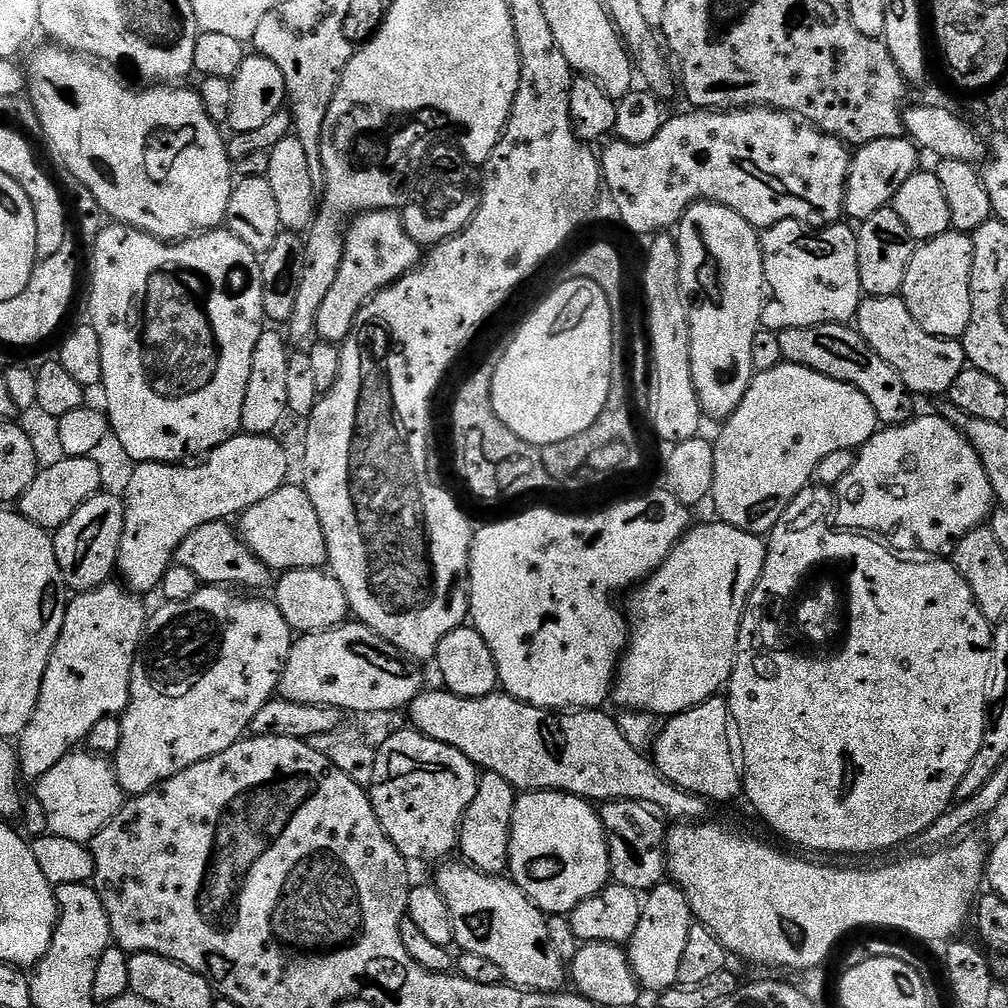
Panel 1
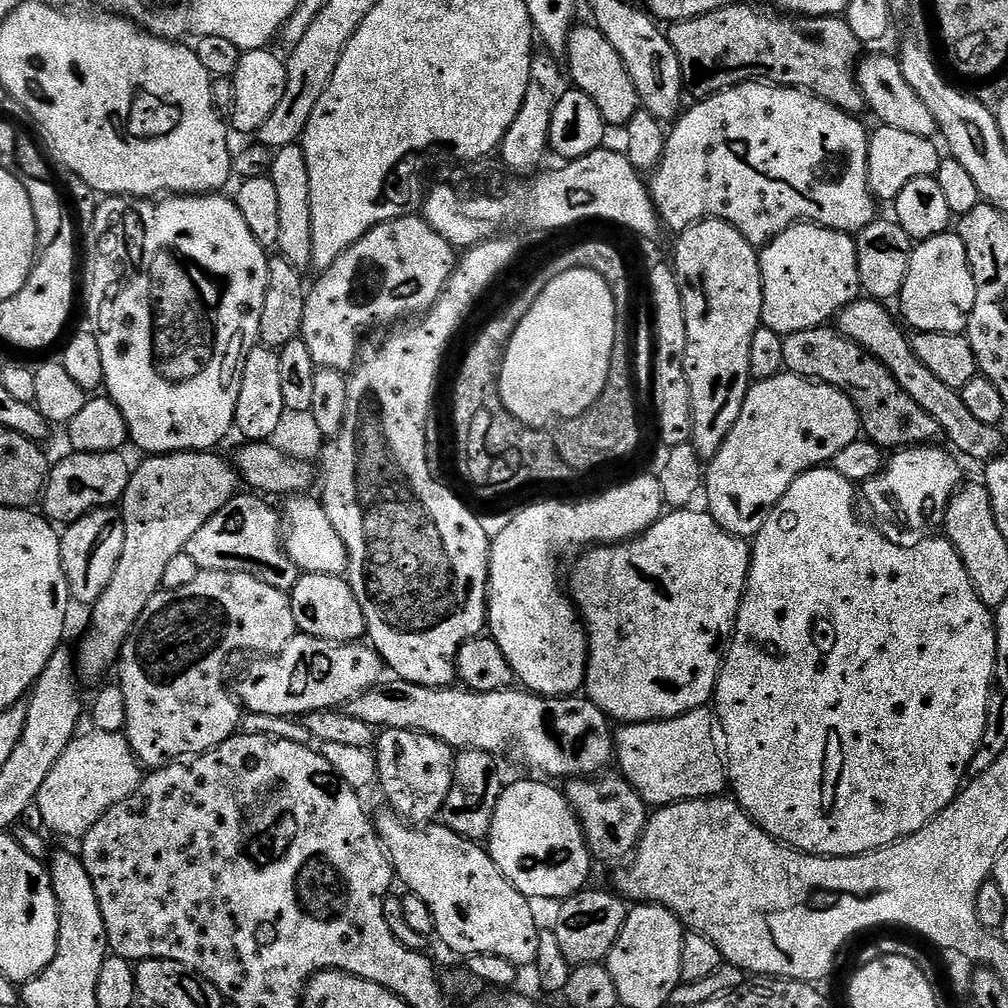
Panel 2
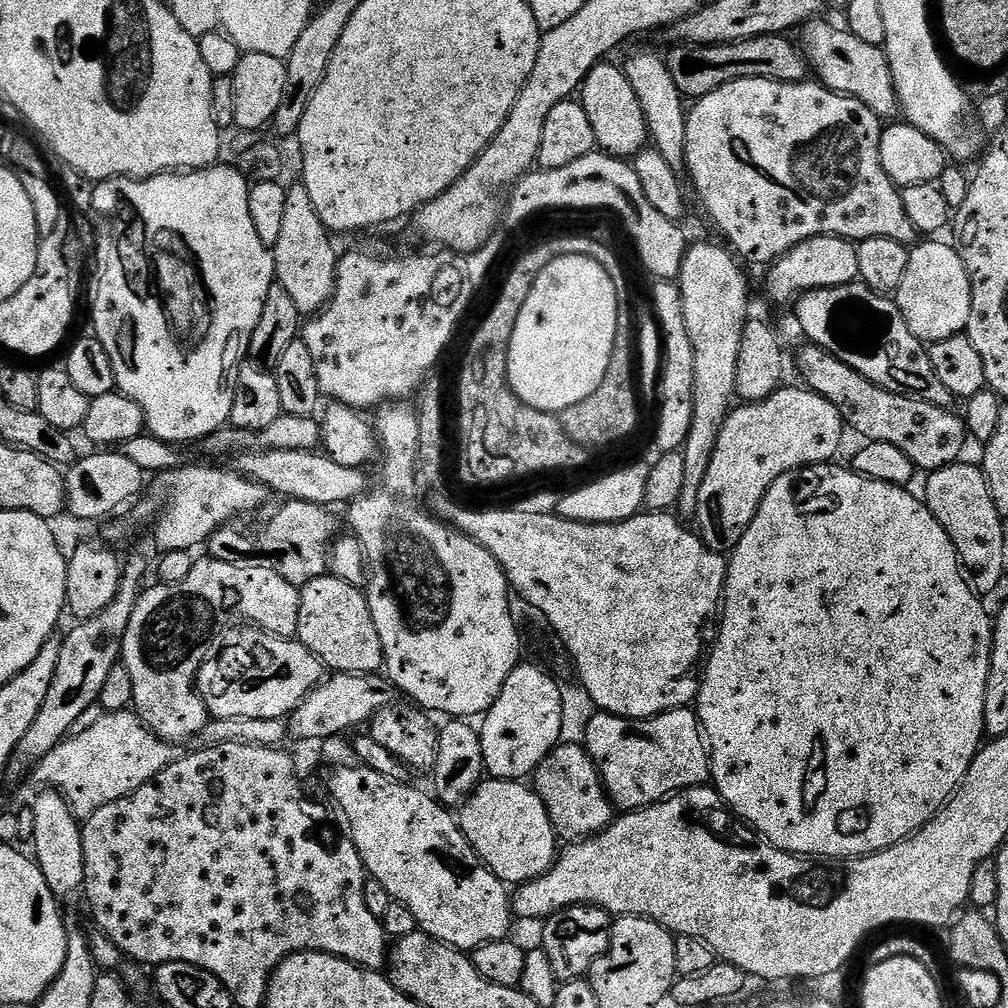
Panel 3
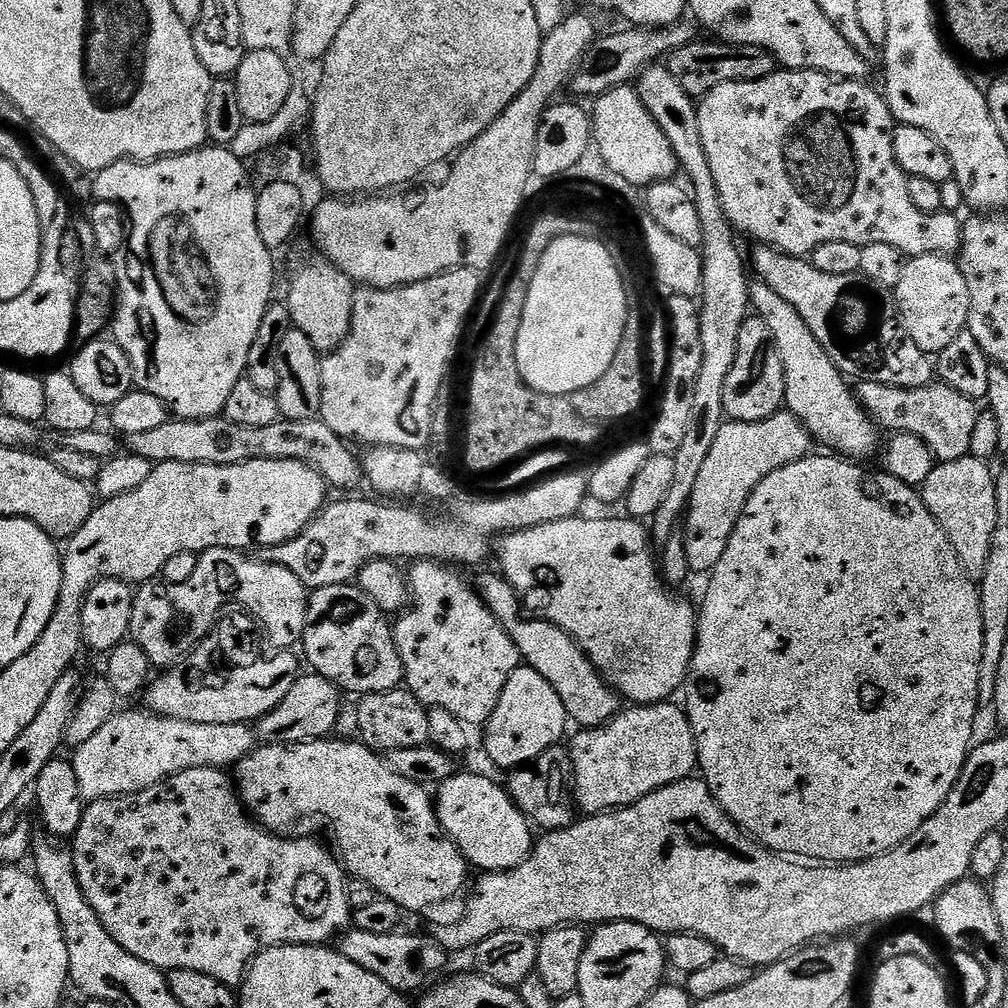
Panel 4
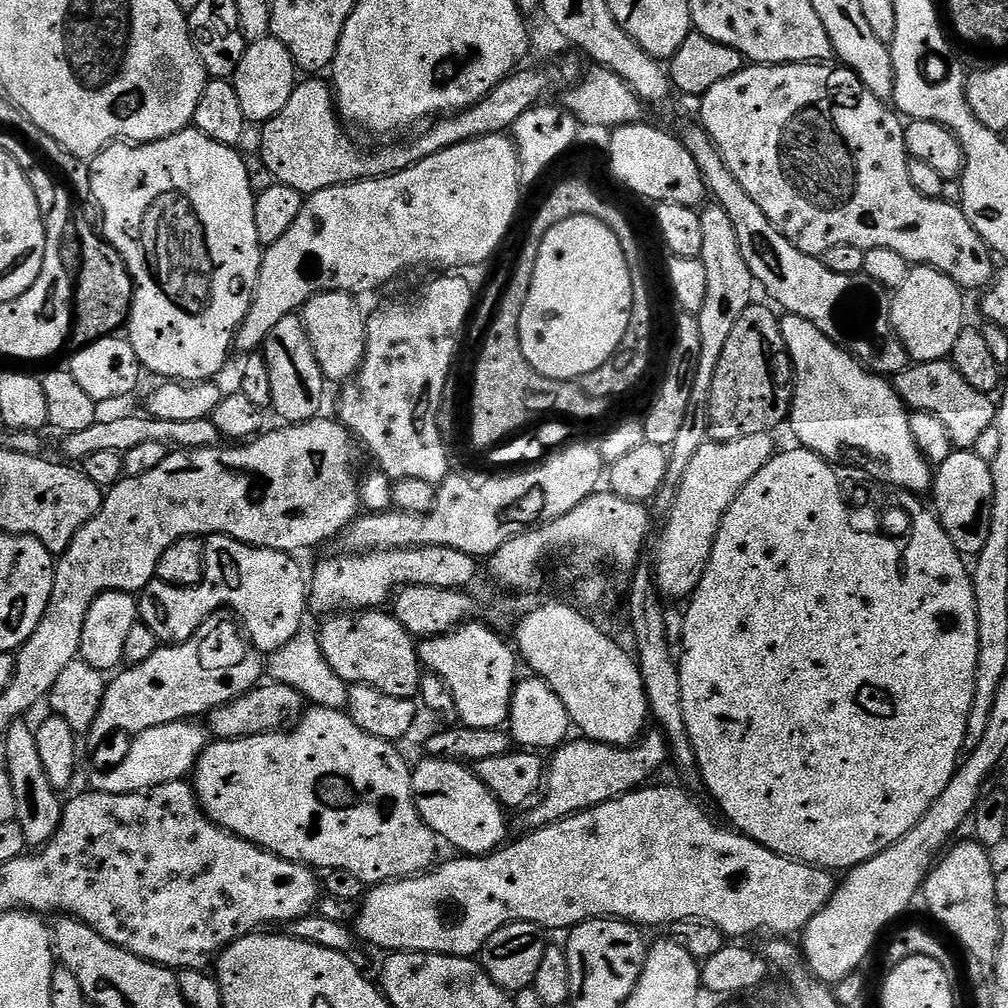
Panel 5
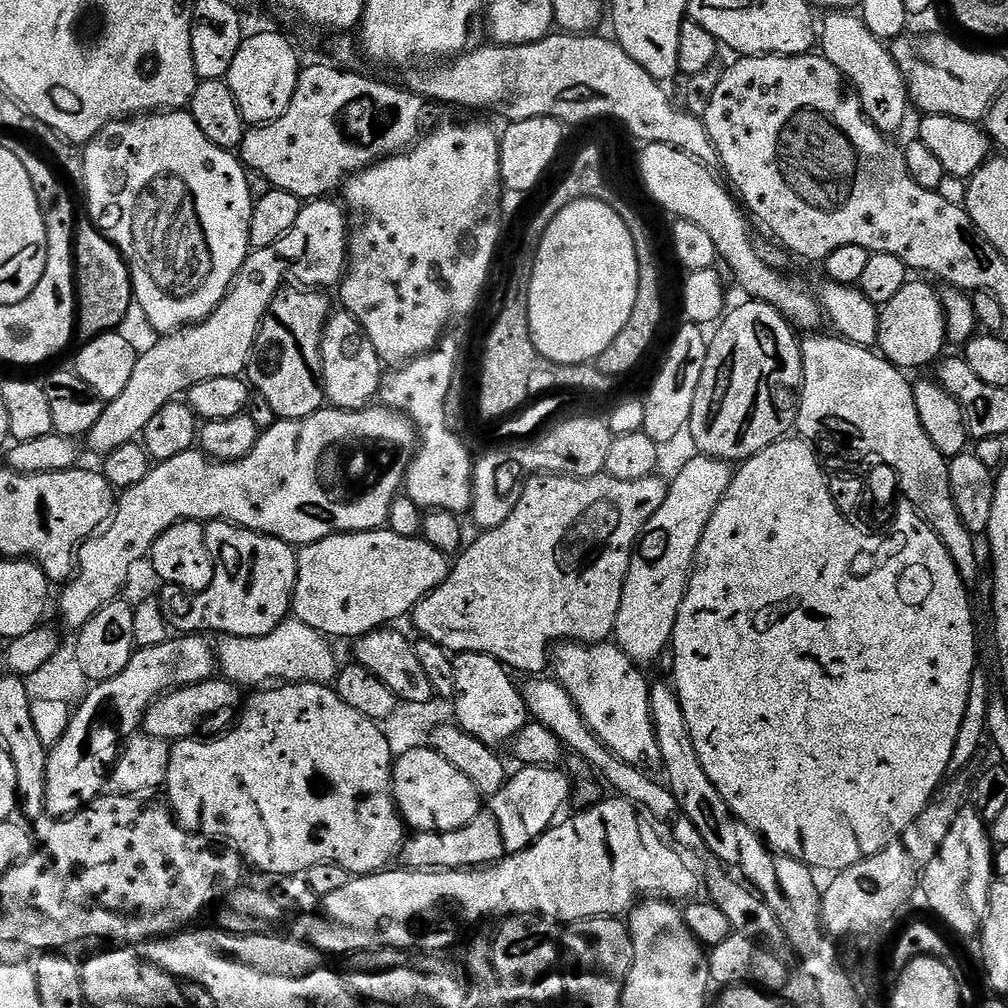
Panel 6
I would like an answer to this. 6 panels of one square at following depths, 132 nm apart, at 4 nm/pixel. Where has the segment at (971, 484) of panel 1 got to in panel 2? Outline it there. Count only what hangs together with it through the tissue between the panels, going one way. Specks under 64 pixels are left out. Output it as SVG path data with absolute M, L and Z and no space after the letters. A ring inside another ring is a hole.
M917 446L893 451L887 457L882 471L874 478L864 481L862 496L863 499L864 496L868 499L873 517L893 520L894 523L901 524L904 528L913 528L916 532L923 528L939 529L943 525L948 504L962 484L961 461L951 451L943 452L936 447L940 446Z

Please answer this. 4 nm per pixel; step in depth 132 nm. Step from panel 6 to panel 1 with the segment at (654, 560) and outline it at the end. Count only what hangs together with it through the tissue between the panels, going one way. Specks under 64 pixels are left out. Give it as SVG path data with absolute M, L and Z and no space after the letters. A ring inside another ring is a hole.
M782 362L778 366L774 366L774 370L757 372L753 375L750 386L746 390L746 398L742 398L738 410L734 410L731 418L723 421L721 428L724 429L721 430L720 437L715 437L714 440L714 482L712 483L710 504L716 507L716 512L720 515L717 517L723 523L734 526L743 532L752 532L755 536L763 537L772 531L772 527L778 522L778 518L782 518L782 514L790 506L790 502L794 502L797 494L813 483L812 475L818 466L818 462L822 462L822 458L834 454L834 450L846 450L847 448L859 450L863 448L867 440L876 435L878 421L874 414L874 406L870 406L870 398L866 398L866 394L854 390L854 386L843 384L834 378L826 378L801 364Z

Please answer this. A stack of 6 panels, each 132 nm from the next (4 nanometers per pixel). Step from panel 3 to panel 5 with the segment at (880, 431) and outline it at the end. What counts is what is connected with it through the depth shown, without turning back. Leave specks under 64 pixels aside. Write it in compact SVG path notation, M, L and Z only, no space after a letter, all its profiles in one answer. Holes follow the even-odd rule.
M951 359L935 360L925 364L913 363L894 377L894 387L900 399L912 412L929 412L946 426L953 445L968 450L975 445L982 430L993 427L996 422L996 404L985 393L974 390L951 362Z

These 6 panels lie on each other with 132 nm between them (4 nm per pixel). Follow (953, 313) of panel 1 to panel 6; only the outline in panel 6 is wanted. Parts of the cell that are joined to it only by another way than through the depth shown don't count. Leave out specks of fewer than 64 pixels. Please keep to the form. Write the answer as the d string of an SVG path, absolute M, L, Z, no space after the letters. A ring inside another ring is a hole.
M909 282L880 309L876 331L876 344L884 359L901 370L935 365L941 359L940 351L946 348L944 335L944 307L940 305L937 289L928 284ZM881 348L881 349L880 349Z

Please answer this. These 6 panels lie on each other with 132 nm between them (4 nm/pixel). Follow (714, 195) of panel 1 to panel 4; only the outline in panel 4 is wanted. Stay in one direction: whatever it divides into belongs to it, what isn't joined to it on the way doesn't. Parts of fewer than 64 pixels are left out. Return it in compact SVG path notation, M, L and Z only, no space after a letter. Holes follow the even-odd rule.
M777 70L761 80L746 82L726 82L722 86L714 86L699 101L698 130L702 130L702 146L706 150L706 158L710 162L710 174L714 174L714 186L718 186L718 194L722 198L722 206L726 210L728 220L737 233L745 232L753 236L753 241L769 245L786 256L811 257L812 252L822 242L854 242L861 246L883 242L886 246L894 246L904 253L905 257L913 256L951 256L955 257L960 250L961 221L953 213L923 212L910 202L908 175L900 169L894 154L894 134L897 123L892 119L892 111L888 102L879 91L867 88L860 80L841 80L826 75L824 72L807 70Z

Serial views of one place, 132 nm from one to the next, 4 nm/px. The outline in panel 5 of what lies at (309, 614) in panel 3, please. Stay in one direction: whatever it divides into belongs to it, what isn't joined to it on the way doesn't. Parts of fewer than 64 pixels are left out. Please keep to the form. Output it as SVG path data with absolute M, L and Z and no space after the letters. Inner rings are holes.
M360 610L355 614L336 614L323 621L318 639L320 649L326 662L342 678L345 684L369 684L399 700L411 701L420 695L420 678L422 665L417 641L396 620L395 615L384 613L384 610Z

